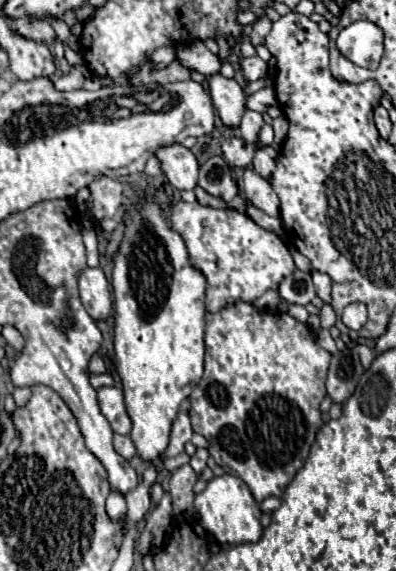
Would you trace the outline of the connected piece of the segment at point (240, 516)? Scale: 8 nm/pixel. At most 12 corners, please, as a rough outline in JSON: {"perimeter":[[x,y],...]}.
{"perimeter":[[231,474],[195,496],[219,544],[257,542],[261,510]]}

